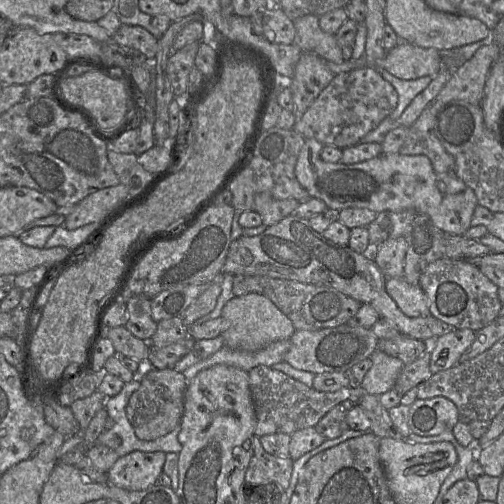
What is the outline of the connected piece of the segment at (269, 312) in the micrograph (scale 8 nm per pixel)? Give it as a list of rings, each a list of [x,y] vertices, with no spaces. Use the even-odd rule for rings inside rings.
[[[258,293],[235,296],[224,305],[221,316],[229,321],[229,328],[222,333],[224,346],[235,350],[256,351],[274,342],[289,340],[296,331],[288,317]]]

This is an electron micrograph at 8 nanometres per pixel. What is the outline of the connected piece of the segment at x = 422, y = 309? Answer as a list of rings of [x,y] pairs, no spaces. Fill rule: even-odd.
[[[387,278],[385,289],[398,308],[408,317],[430,315],[428,299],[420,285],[412,285],[403,278]]]

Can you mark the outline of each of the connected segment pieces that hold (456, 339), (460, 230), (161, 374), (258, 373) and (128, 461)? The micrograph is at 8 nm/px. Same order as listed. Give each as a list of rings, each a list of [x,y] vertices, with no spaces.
[[[455,329],[437,338],[431,353],[430,371],[432,374],[447,370],[457,365],[461,355],[475,339],[471,329]]]
[[[306,139],[296,163],[295,175],[309,195],[325,202],[329,209],[366,208],[377,213],[412,209],[417,214],[427,215],[446,235],[464,236],[471,227],[471,219],[478,205],[475,192],[454,173],[436,173],[428,157],[391,154],[355,164],[329,163],[321,158],[323,147],[316,139]]]
[[[145,366],[137,376],[140,377],[140,386],[130,396],[126,416],[136,436],[141,440],[151,441],[167,435],[181,423],[188,380],[175,369],[156,369],[150,366]]]
[[[263,365],[256,366],[248,372],[251,399],[256,415],[254,434],[259,438],[275,433],[291,435],[298,430],[315,427],[336,405],[344,401],[357,403],[367,394],[361,387],[345,387],[335,392],[319,392],[280,371]]]
[[[133,451],[117,459],[107,472],[108,481],[129,491],[145,490],[157,483],[166,453]]]

